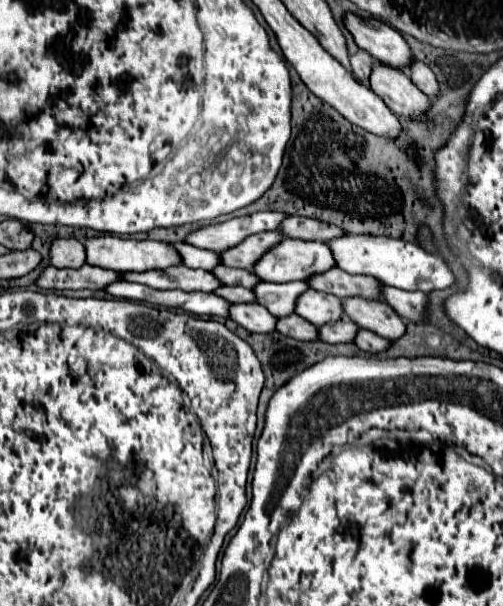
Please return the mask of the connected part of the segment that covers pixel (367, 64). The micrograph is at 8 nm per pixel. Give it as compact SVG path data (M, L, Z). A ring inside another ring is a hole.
M358 49L358 53L350 57L352 73L354 73L354 77L356 77L362 85L368 85L368 75L370 75L372 63L374 63L374 59L372 59L366 51L362 51L362 49Z

